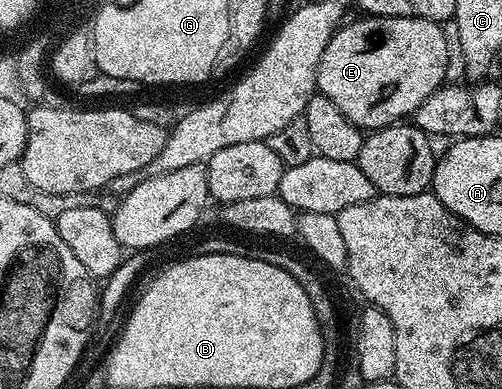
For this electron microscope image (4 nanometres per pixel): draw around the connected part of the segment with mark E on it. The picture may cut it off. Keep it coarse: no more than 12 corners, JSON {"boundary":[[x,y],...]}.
{"boundary":[[371,16],[334,32],[316,91],[356,128],[446,83],[444,27]]}

